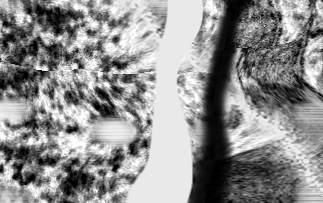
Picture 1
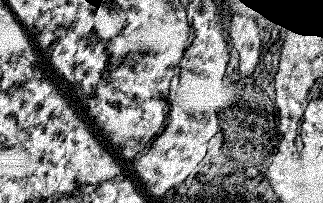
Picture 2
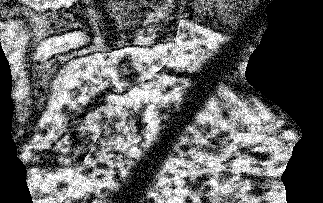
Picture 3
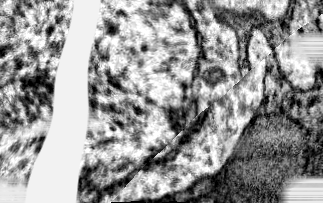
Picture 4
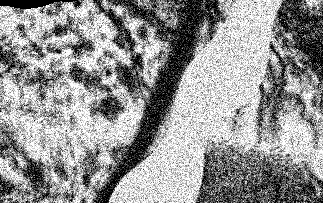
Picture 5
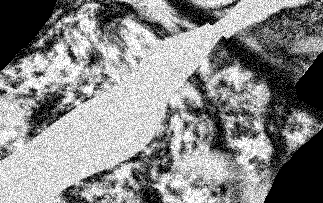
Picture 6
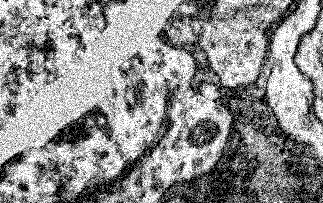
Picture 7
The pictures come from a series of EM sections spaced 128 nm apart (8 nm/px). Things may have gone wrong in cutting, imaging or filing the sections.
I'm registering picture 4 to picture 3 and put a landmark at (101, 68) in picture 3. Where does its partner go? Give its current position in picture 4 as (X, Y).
(227, 58)

